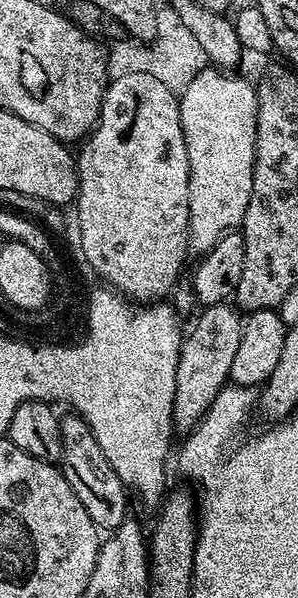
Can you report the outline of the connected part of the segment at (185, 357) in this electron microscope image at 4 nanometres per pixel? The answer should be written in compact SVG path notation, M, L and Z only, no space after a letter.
M223 304L220 306L207 306L201 311L202 315L194 322L194 327L189 327L188 333L182 340L182 351L180 352L180 360L178 361L178 367L176 368L176 400L174 401L174 428L178 432L189 432L197 426L198 421L208 412L208 408L216 396L222 389L230 382L230 369L232 368L232 360L236 356L236 348L240 348L240 336L242 335L242 324L244 321L243 315L239 313L233 305Z

